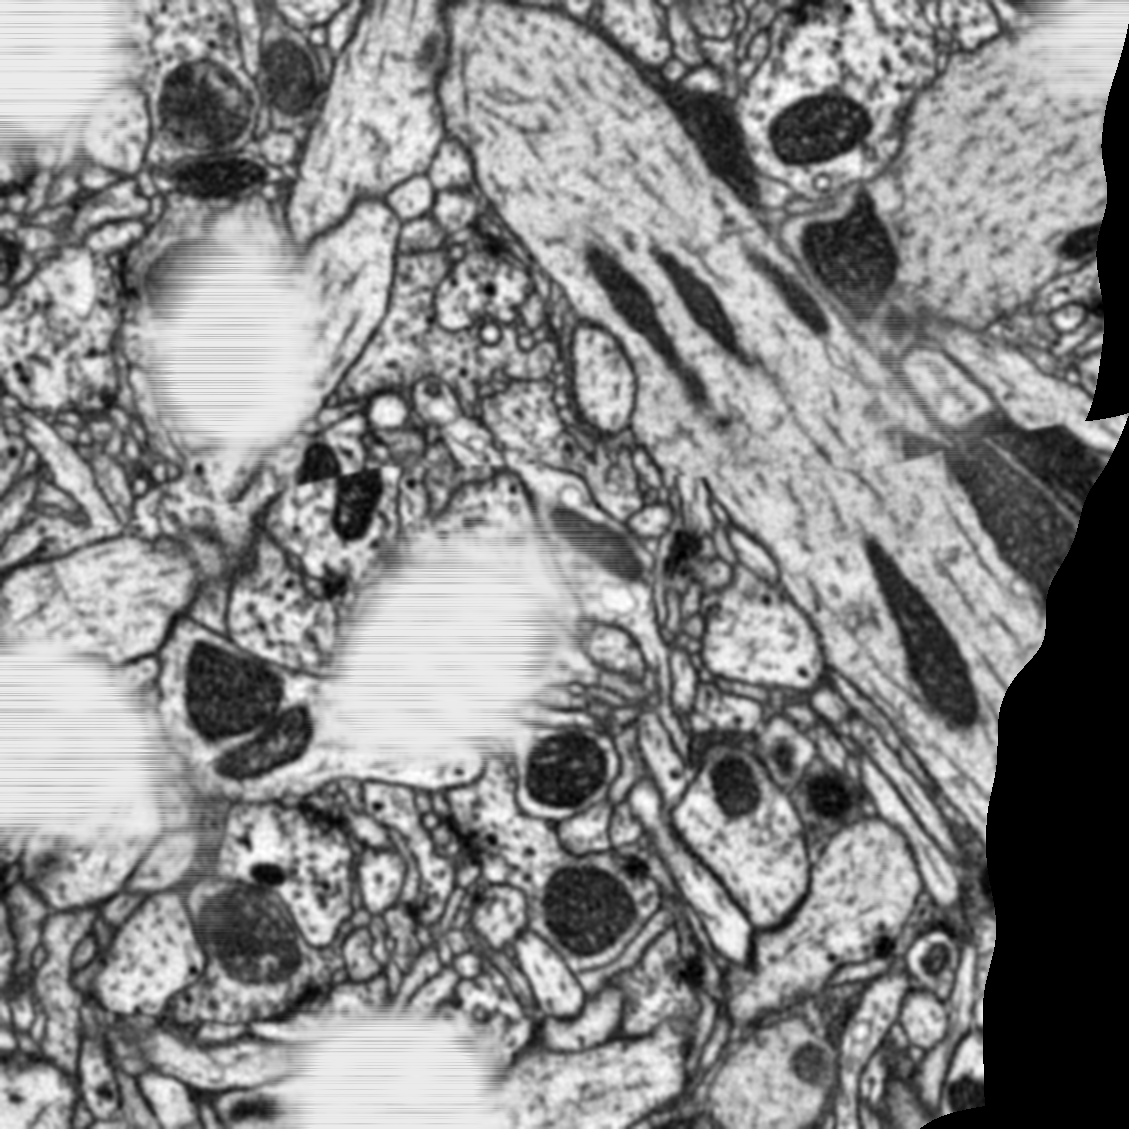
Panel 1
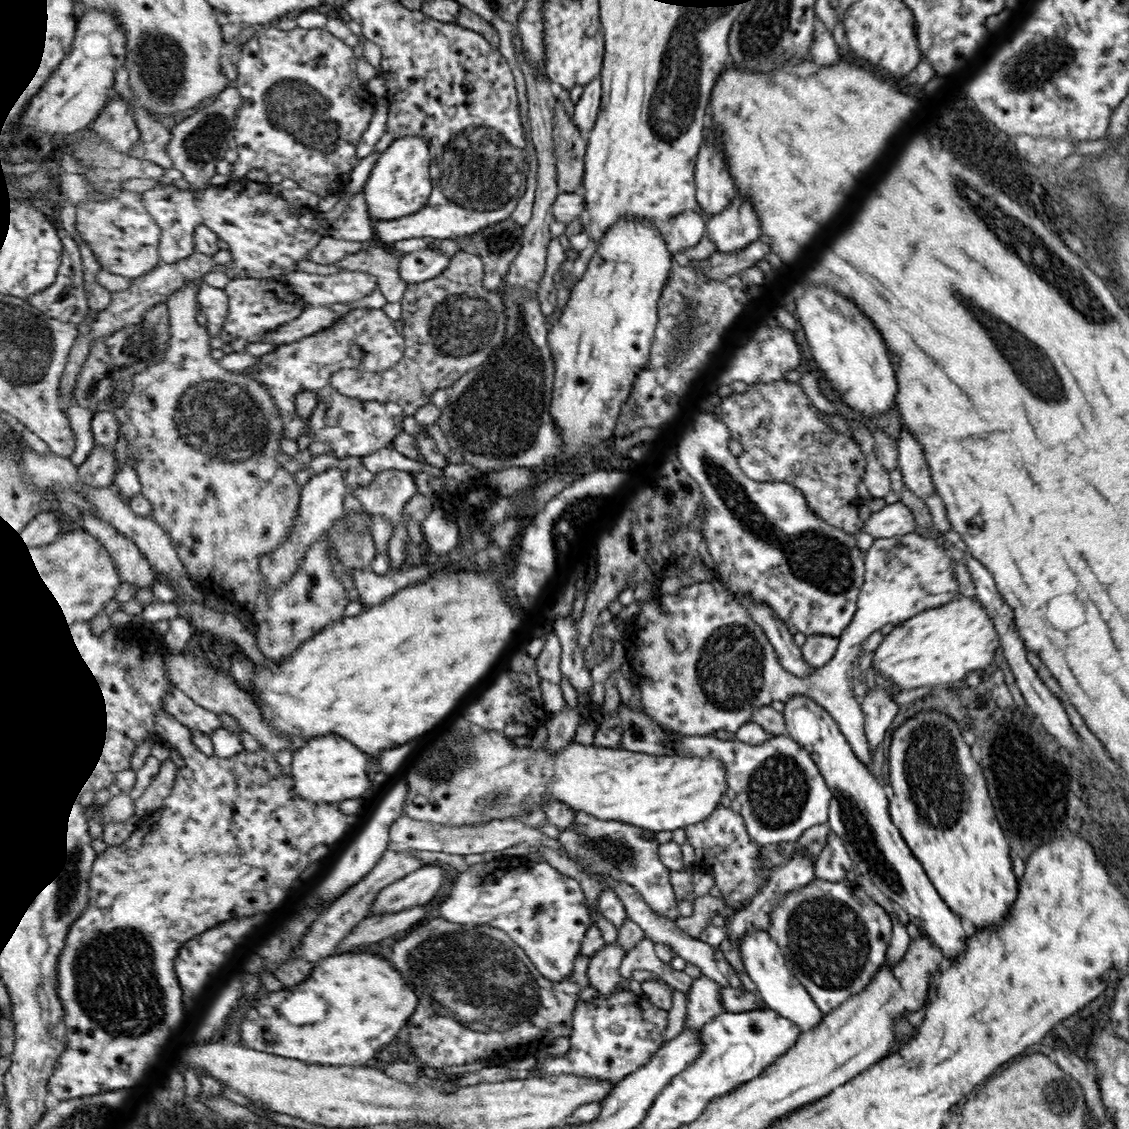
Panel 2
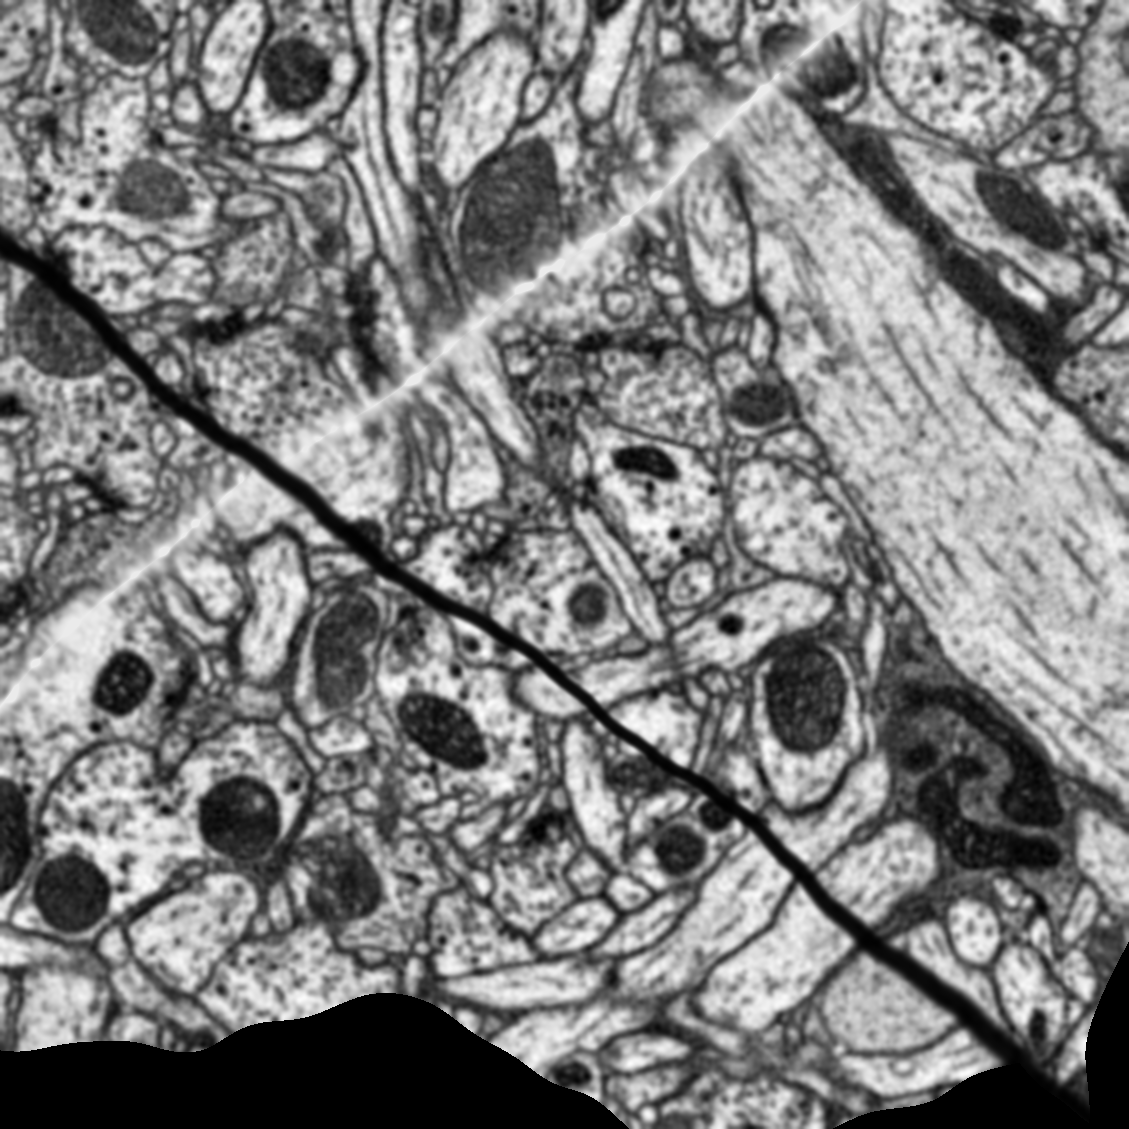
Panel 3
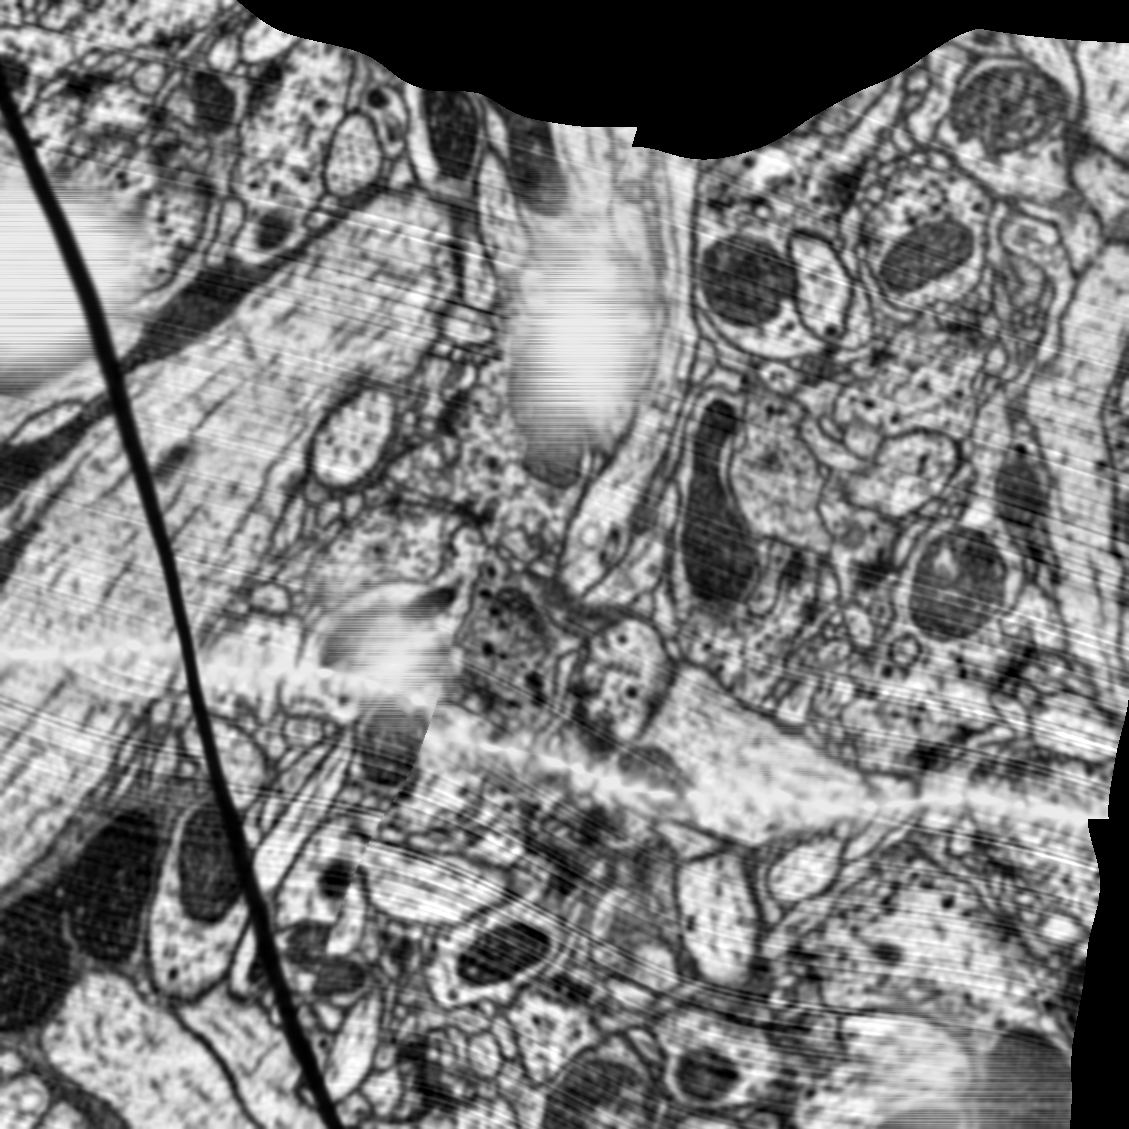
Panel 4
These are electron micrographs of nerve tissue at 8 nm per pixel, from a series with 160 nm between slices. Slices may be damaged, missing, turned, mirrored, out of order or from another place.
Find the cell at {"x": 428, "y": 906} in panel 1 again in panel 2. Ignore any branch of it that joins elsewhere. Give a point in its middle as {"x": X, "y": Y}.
{"x": 611, "y": 850}

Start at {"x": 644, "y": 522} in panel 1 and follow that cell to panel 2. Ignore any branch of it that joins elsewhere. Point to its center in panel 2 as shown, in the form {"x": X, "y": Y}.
{"x": 892, "y": 521}

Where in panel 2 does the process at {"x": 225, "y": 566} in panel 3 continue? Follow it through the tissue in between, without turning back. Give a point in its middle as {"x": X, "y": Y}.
{"x": 328, "y": 769}

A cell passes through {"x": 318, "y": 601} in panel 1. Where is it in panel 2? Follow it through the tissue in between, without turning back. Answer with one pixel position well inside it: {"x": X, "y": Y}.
{"x": 504, "y": 693}

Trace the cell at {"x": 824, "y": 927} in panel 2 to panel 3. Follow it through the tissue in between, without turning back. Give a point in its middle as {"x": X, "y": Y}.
{"x": 683, "y": 851}

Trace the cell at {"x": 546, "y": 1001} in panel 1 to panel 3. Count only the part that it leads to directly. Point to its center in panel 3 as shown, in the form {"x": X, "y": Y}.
{"x": 594, "y": 804}

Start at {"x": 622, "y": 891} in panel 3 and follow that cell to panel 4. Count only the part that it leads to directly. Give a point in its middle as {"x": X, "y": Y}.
{"x": 352, "y": 1111}

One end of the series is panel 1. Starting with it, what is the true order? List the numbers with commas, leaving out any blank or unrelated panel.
1, 2, 4, 3

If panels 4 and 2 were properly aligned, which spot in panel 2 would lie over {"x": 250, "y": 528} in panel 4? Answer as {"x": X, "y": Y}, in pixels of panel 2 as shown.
{"x": 957, "y": 443}

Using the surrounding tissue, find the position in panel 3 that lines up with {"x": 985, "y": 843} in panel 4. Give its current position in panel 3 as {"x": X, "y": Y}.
{"x": 13, "y": 594}

